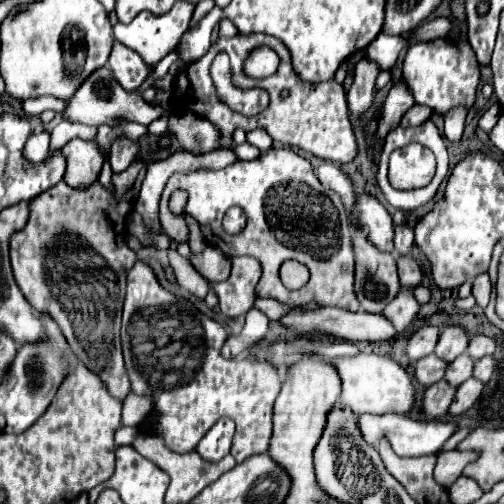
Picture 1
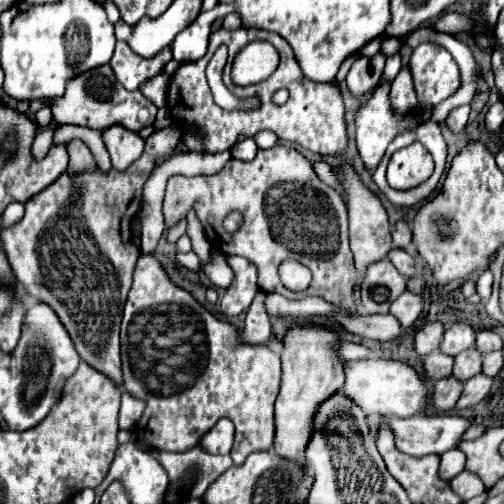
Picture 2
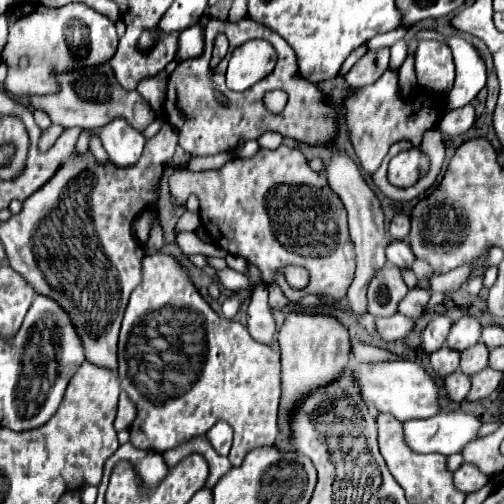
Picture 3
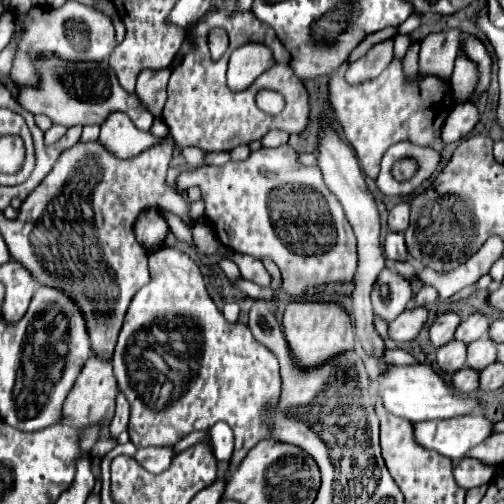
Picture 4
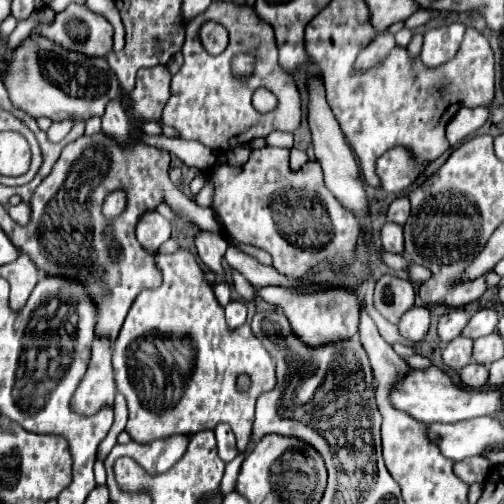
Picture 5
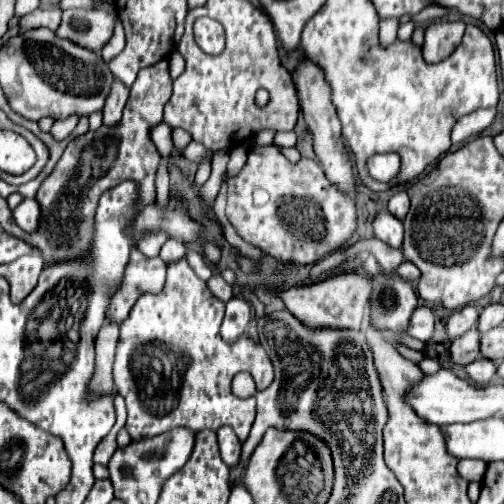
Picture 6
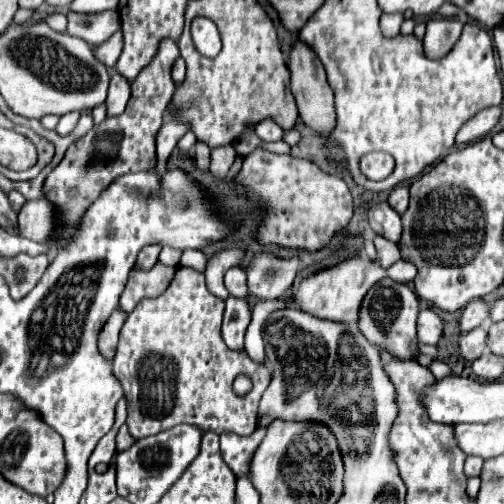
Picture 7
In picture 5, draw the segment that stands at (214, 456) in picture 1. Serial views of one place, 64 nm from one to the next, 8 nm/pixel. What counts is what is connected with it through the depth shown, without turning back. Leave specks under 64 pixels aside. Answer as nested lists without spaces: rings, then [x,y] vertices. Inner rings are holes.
[[[218,424],[214,428],[214,434],[216,434],[216,448],[218,448],[218,456],[224,460],[224,462],[230,462],[236,458],[238,450],[236,450],[236,438],[232,434],[232,430],[228,428],[228,424]]]

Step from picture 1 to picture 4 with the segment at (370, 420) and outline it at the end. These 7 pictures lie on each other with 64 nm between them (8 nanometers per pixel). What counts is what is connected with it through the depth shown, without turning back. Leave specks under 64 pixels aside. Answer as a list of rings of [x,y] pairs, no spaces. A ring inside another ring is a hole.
[[[480,414],[454,416],[452,420],[424,420],[414,424],[416,444],[436,450],[454,462],[464,458],[470,448],[478,446],[490,434],[492,422]]]

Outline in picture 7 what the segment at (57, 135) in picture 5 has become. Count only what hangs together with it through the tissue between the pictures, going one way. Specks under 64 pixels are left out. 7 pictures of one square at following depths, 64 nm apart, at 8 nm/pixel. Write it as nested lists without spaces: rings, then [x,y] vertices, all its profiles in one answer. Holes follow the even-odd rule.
[[[68,112],[68,114],[64,114],[64,116],[60,118],[58,126],[56,126],[56,132],[58,132],[60,136],[68,136],[68,134],[74,130],[74,126],[78,124],[78,118],[80,118],[80,112]]]

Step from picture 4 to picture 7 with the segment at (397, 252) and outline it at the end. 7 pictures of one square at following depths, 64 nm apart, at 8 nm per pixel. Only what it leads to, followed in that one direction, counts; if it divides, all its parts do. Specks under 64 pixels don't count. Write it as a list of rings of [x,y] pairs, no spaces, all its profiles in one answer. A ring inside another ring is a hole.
[[[380,202],[368,210],[368,222],[372,230],[384,236],[390,242],[398,242],[402,236],[400,214],[388,206],[388,202]]]

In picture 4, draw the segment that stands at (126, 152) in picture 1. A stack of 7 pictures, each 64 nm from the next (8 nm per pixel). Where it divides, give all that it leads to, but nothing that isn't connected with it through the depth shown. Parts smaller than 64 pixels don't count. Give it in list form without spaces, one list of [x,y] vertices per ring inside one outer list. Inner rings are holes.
[[[116,112],[116,114],[110,114],[102,124],[98,142],[106,150],[110,150],[116,158],[130,160],[138,156],[142,150],[158,144],[160,138],[154,138],[148,132],[140,132],[132,124],[132,120],[128,120],[128,116],[124,116],[122,112]]]

